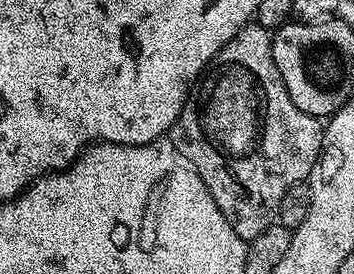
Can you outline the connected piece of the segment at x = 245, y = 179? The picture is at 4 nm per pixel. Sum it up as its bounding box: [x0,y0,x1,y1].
[168,24,323,240]

